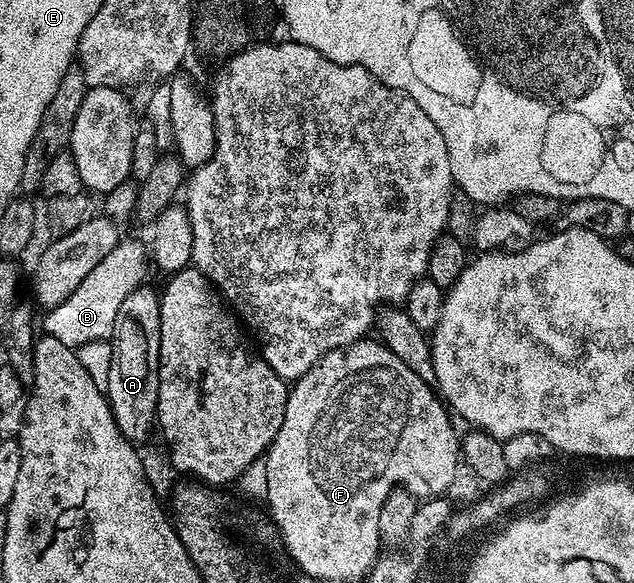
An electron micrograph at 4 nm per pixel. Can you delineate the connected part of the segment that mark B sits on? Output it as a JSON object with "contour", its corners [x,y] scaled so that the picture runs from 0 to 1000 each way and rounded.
{"contour":[[[188,412],[177,432],[128,482],[126,491],[93,525],[74,530],[65,540],[63,559],[74,575],[95,590],[114,595],[131,593],[140,587],[166,587],[178,569],[178,551],[189,521],[211,496],[226,489],[233,458],[233,429],[218,415]]]}

